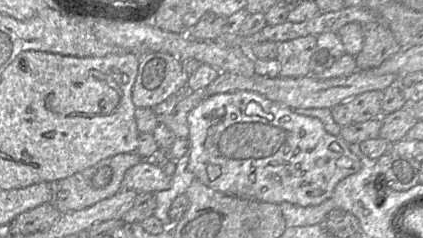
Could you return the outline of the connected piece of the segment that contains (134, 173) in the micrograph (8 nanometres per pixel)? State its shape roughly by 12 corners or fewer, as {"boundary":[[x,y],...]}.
{"boundary":[[142,159],[126,171],[121,190],[156,193],[171,177]]}

